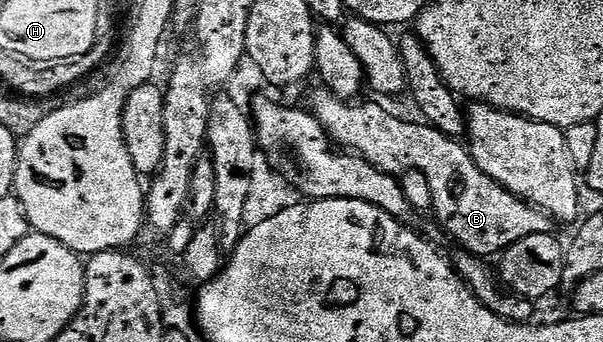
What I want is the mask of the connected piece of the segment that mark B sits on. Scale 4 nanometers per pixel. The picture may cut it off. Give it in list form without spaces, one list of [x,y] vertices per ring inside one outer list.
[[[325,86],[319,87],[319,92],[310,96],[309,111],[322,123],[327,136],[339,149],[352,152],[355,156],[362,156],[372,166],[387,172],[390,176],[401,177],[403,173],[414,169],[424,174],[432,192],[433,215],[438,215],[442,228],[458,243],[457,247],[463,252],[470,252],[474,256],[483,258],[497,257],[511,248],[516,242],[528,238],[532,234],[551,234],[556,228],[547,212],[541,212],[534,205],[512,195],[504,186],[500,186],[470,157],[469,147],[459,142],[455,137],[440,134],[431,124],[401,120],[382,110],[376,102],[358,104],[362,102],[347,102],[339,96],[333,96]]]

